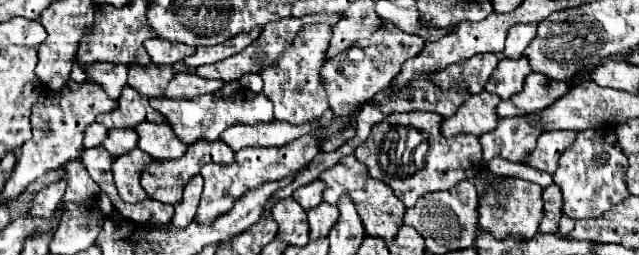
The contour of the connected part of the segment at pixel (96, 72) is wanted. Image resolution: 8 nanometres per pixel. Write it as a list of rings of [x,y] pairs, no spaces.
[[[92,64],[90,68],[84,70],[86,82],[102,86],[102,90],[112,98],[118,100],[122,86],[126,86],[128,78],[128,68],[124,64]]]

